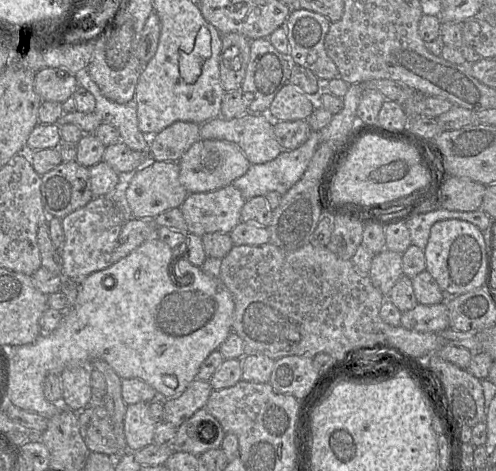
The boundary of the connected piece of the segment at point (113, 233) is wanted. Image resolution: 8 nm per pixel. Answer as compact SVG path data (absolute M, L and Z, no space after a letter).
M111 196L93 197L85 206L62 218L64 230L64 245L61 250L63 274L80 284L91 273L114 264L113 251L124 222L125 219Z

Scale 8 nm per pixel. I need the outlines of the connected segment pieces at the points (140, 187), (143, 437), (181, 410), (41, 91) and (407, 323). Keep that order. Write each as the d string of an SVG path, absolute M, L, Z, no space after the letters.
M151 160L146 164L141 164L133 174L123 178L124 196L130 214L139 219L153 220L157 215L169 209L180 208L189 194L179 180L178 162Z
M138 402L127 405L124 433L129 452L136 452L153 443L157 423L151 417L149 403Z
M195 379L175 398L164 400L164 420L179 427L197 410L205 407L213 391L209 381Z
M46 67L35 73L34 89L42 100L64 102L73 96L79 86L74 74L68 73L59 76L57 69Z
M446 301L433 305L419 304L402 313L402 327L418 332L441 332L450 326Z

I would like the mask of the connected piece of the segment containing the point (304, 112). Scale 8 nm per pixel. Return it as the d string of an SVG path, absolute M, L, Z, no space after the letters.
M286 83L272 100L267 115L273 121L307 120L316 106L313 97Z

